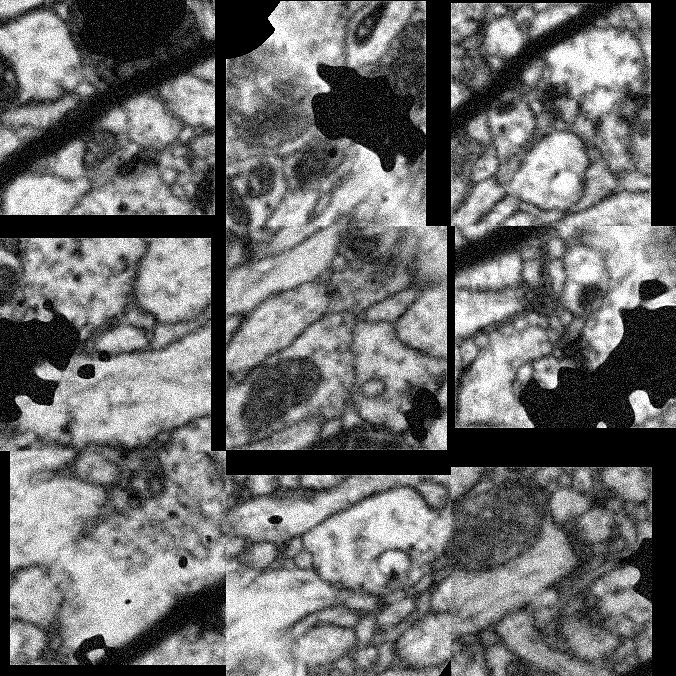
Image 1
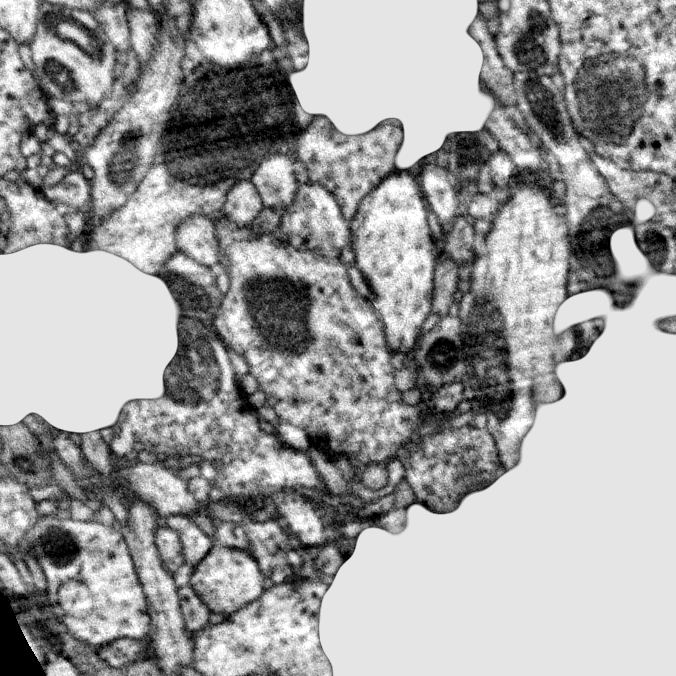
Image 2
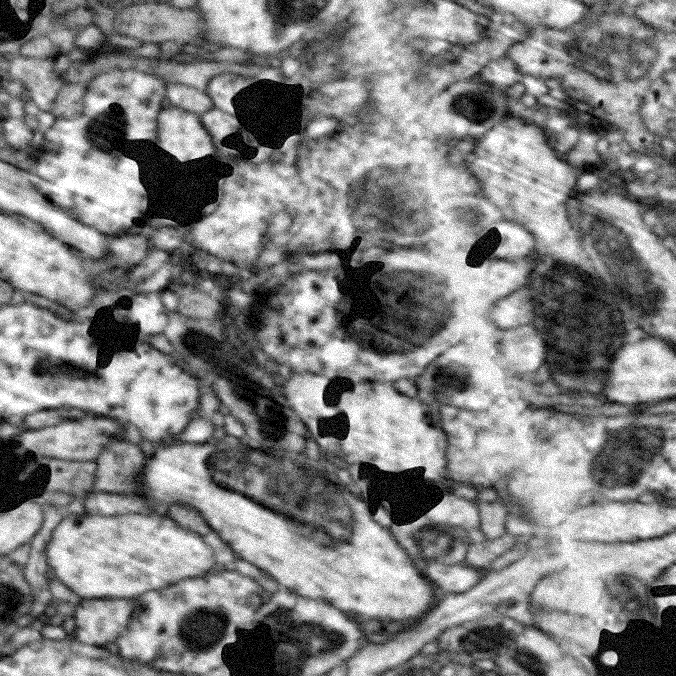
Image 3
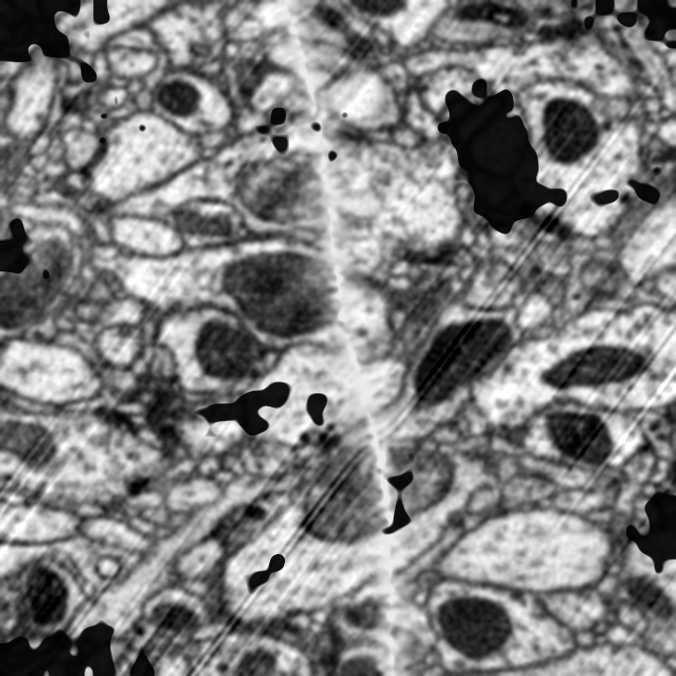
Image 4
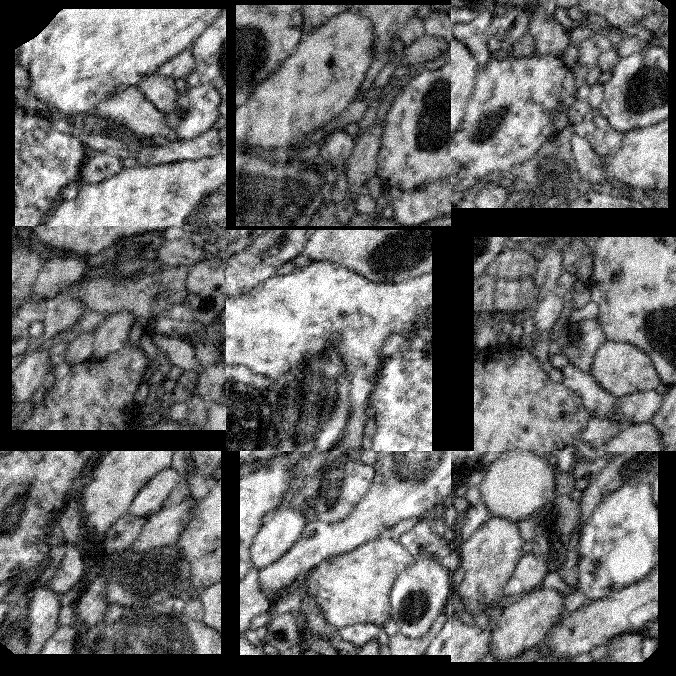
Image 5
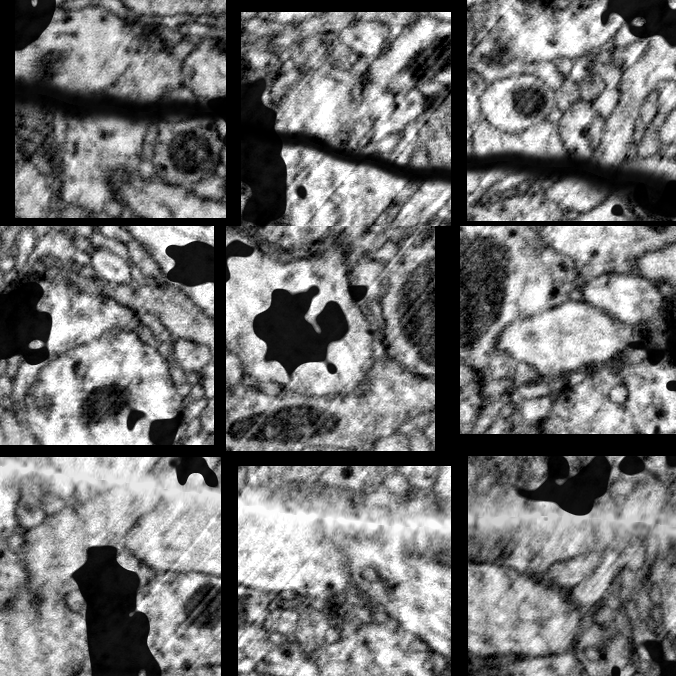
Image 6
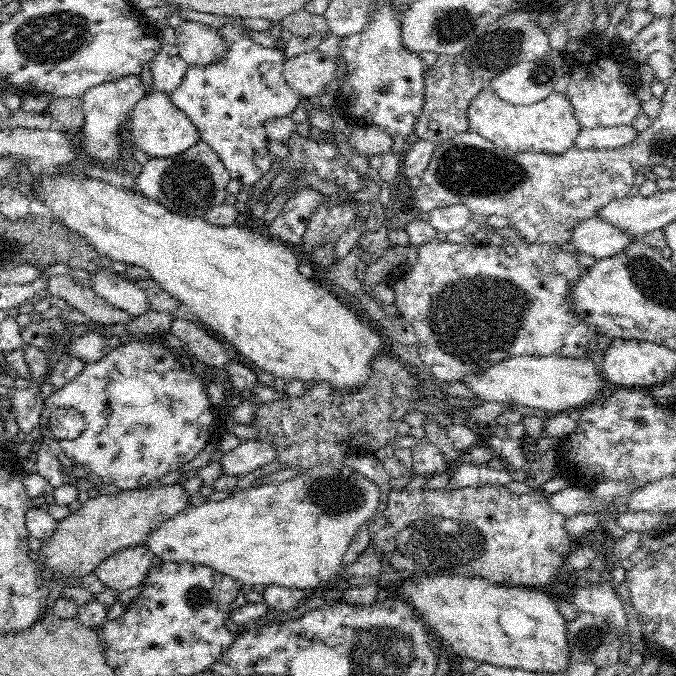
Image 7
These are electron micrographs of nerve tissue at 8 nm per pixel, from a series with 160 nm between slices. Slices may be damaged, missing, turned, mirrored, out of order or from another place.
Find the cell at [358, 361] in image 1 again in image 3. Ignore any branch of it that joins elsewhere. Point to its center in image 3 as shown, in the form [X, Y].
[484, 446]

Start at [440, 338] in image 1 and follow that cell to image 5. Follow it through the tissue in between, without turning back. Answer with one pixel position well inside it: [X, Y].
[271, 328]

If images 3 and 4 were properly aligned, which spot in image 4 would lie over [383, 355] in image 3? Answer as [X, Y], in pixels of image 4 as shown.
[296, 335]

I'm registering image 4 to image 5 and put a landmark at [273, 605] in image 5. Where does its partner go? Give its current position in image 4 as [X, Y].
[71, 190]

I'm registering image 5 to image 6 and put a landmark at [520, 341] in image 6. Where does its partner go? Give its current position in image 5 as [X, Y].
[193, 418]

